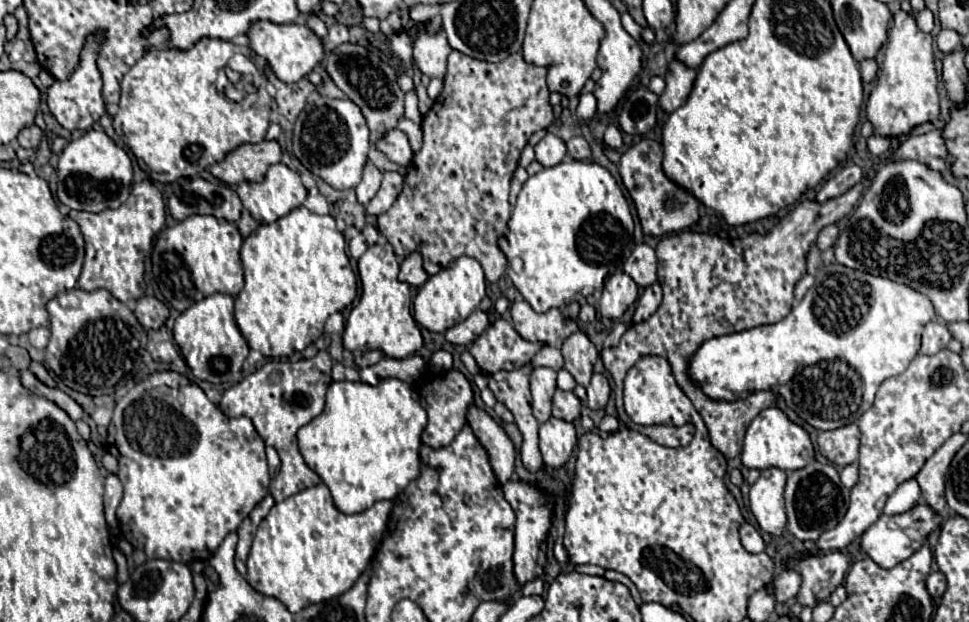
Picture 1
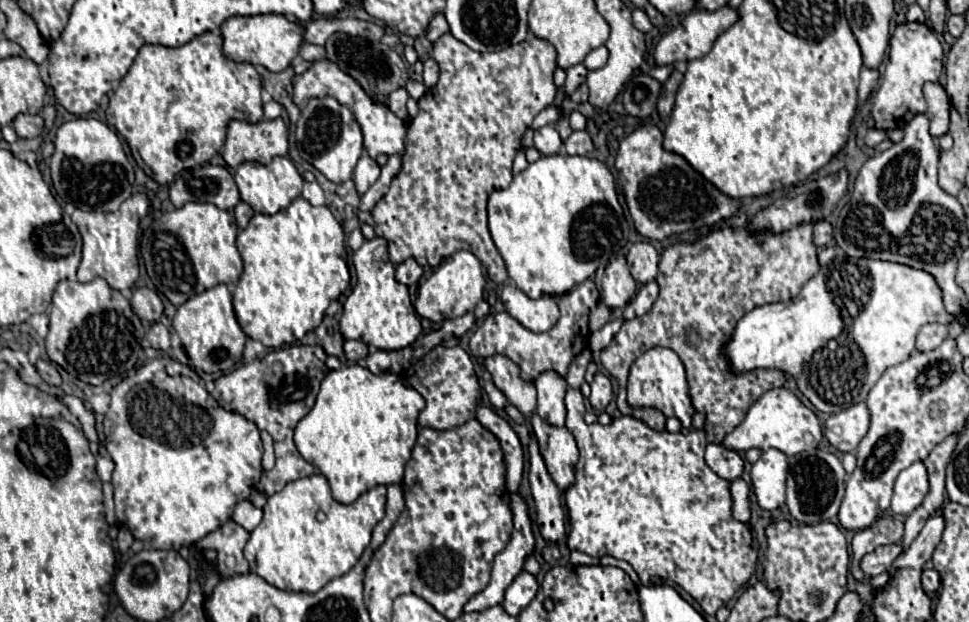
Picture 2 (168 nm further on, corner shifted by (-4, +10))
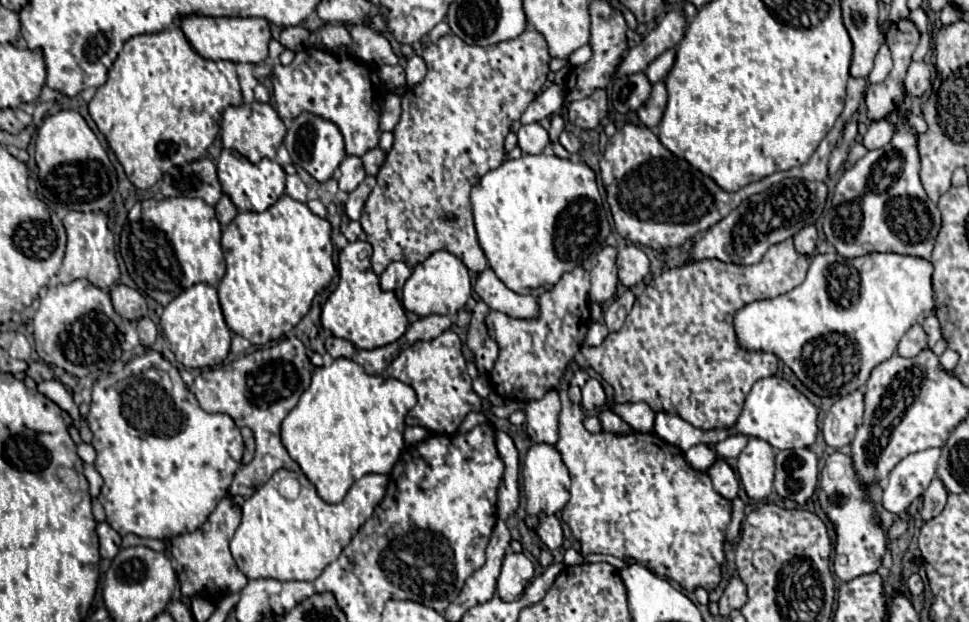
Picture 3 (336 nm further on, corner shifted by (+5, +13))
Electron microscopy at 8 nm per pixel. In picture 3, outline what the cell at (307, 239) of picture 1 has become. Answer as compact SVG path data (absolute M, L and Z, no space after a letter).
M280 196L264 212L238 212L238 216L222 232L222 252L226 260L226 274L218 286L218 298L224 320L234 334L244 336L252 344L266 344L278 340L282 330L294 328L310 310L314 296L328 286L336 268L332 262L330 222L312 214L306 204Z

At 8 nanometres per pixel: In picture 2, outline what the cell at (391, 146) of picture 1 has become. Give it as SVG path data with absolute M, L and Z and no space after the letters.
M327 59L317 61L317 63L313 63L313 67L309 71L305 71L303 75L297 75L293 83L295 83L295 103L301 109L307 105L307 99L323 97L323 95L333 95L335 99L339 99L339 103L347 103L355 111L355 119L359 121L361 131L363 131L365 149L371 157L377 157L379 153L385 153L385 155L403 155L405 153L405 143L407 143L405 123L397 115L393 115L387 105L375 103L359 87L359 83L355 83L347 73L343 73L339 67L335 67L335 63L331 63Z

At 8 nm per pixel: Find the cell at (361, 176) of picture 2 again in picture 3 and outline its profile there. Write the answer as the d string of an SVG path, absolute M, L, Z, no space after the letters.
M346 156L340 162L340 178L338 178L338 186L344 192L352 192L362 180L364 180L366 172L362 166L362 160L358 156Z

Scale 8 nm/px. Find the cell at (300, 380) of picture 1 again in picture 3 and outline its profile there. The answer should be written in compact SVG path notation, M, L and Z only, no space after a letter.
M290 336L270 342L264 348L254 350L229 364L202 370L202 374L194 378L190 390L206 412L224 412L236 422L236 426L248 426L254 432L254 460L242 466L234 476L238 486L254 490L266 484L266 480L270 480L278 468L300 472L298 464L288 456L280 442L280 422L294 408L300 394L310 386L310 368L312 364L304 352L304 344L296 336Z

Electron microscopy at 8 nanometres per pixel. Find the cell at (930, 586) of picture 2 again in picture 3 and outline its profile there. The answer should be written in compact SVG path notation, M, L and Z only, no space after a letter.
M912 574L912 576L906 580L906 588L908 588L908 592L910 592L912 596L920 596L920 594L924 592L924 582L922 582L922 578L920 578L918 574Z

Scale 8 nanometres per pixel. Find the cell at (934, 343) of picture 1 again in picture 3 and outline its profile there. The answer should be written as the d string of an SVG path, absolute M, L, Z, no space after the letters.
M916 324L914 328L910 328L904 336L902 336L902 340L900 340L900 344L898 344L898 354L902 356L902 358L914 358L918 352L922 352L926 348L926 332L922 330L922 326L920 324Z

